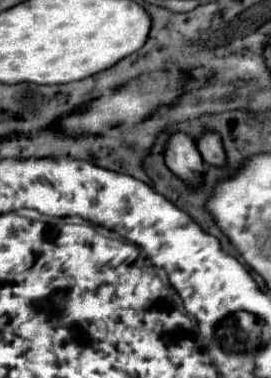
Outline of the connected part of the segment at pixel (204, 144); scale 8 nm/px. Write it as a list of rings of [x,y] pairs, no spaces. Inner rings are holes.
[[[205,132],[197,140],[197,148],[199,148],[199,152],[207,164],[213,164],[213,166],[225,164],[225,150],[221,146],[221,138],[217,138],[217,132],[213,132],[213,134]]]

